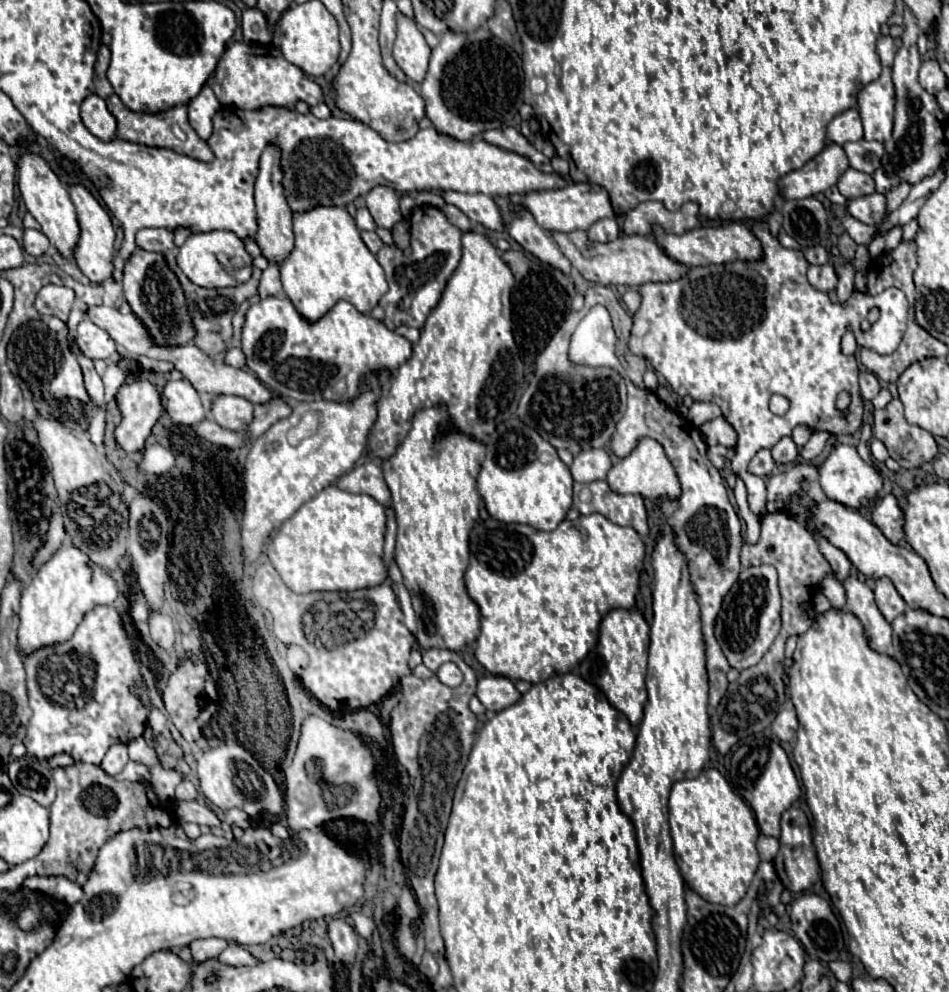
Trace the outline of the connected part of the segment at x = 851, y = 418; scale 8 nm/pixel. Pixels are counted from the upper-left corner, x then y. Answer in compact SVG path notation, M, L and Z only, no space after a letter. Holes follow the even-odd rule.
M765 220L755 222L751 232L761 240L761 260L693 266L679 280L643 284L639 288L643 302L633 314L629 348L633 354L651 360L653 368L663 374L679 396L691 396L695 402L713 402L721 408L725 420L739 436L731 470L745 482L751 512L765 516L765 482L747 472L747 464L759 450L773 448L783 436L791 436L795 426L807 426L813 432L829 432L833 436L851 436L861 428L863 398L857 384L857 360L855 356L845 356L841 352L841 340L847 330L857 338L857 332L861 332L859 322L867 316L873 302L867 292L857 290L843 304L831 302L827 292L809 284L805 276L809 264L801 250L783 248L769 232ZM841 390L851 392L851 412L847 418L835 408L835 398ZM773 394L785 396L791 404L783 416L769 412L769 398Z

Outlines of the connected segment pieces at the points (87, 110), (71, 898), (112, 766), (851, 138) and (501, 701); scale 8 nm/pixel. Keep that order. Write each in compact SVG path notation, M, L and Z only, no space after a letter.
M91 94L81 104L81 118L87 130L101 138L101 140L113 140L115 138L115 118L109 114L107 104L97 94Z
M31 876L23 882L27 888L33 890L41 890L49 896L53 896L55 900L65 900L69 904L75 904L83 898L83 890L81 886L77 886L75 882L71 882L65 876L53 876L53 878L41 878L41 876Z
M117 744L117 746L111 746L111 748L109 748L109 752L105 754L105 758L103 758L103 762L101 762L101 768L103 768L109 776L115 776L115 774L119 774L119 772L125 768L127 762L129 762L127 746Z
M849 108L845 112L841 112L839 116L835 116L829 124L827 124L827 140L833 144L845 144L845 142L855 142L863 138L863 130L861 130L861 118L857 114L855 108Z
M483 676L477 682L477 698L487 710L499 712L499 710L511 706L513 702L517 702L519 692L515 690L515 686L509 678Z

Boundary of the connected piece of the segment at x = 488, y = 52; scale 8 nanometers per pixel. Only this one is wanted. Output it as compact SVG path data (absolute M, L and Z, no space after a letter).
M477 28L475 32L447 30L441 34L441 42L431 52L429 70L421 84L421 96L427 102L427 118L441 134L469 140L483 136L487 130L499 130L515 122L523 104L523 66L519 54L511 46L499 44L501 42L487 28Z

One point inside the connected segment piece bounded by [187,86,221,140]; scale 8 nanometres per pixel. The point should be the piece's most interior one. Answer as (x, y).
(201, 110)

